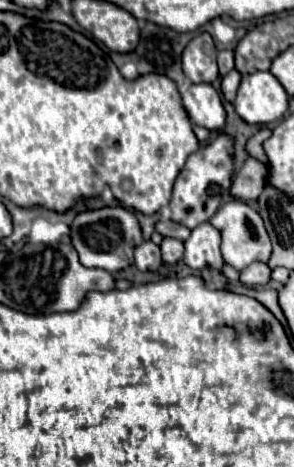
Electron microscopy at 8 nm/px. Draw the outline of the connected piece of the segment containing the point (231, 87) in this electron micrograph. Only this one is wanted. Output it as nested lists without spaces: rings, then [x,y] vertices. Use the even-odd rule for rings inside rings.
[[[232,69],[226,77],[222,77],[222,95],[228,103],[234,101],[236,97],[236,91],[238,91],[238,85],[240,85],[240,73],[236,69]]]

